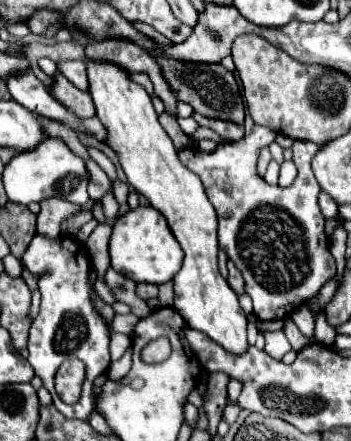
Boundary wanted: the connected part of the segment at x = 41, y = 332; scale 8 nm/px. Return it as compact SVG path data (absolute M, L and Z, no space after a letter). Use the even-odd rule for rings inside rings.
M34 236L26 252L22 254L22 264L30 274L38 276L38 288L42 294L40 310L30 330L28 362L32 364L36 376L42 378L44 386L52 394L54 406L64 416L88 420L90 414L98 410L98 402L92 390L94 378L106 372L110 366L110 352L108 352L110 330L90 304L90 286L88 286L90 258L86 254L86 248L70 236L60 236L58 240L46 240L44 236ZM66 358L78 358L86 364L86 382L84 382L82 398L78 404L72 406L64 404L54 390L56 370Z

